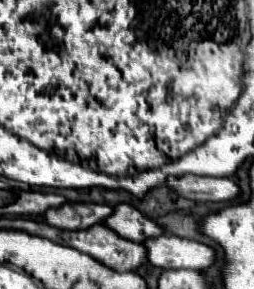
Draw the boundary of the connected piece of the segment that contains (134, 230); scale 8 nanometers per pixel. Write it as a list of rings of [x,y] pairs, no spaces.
[[[126,203],[116,205],[114,215],[108,217],[104,225],[114,229],[118,235],[128,237],[130,241],[138,241],[138,243],[144,243],[146,239],[154,239],[166,233],[162,225],[154,223],[152,219],[142,215],[136,207],[126,205]]]

